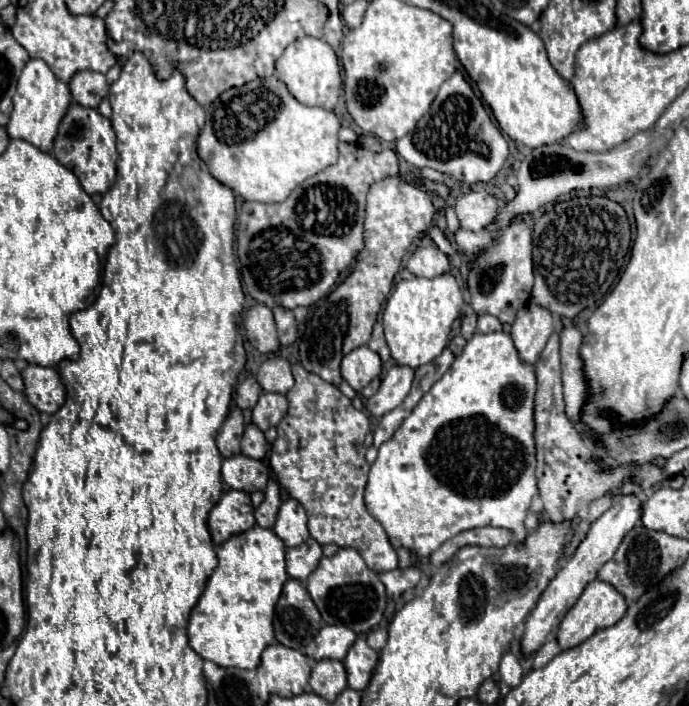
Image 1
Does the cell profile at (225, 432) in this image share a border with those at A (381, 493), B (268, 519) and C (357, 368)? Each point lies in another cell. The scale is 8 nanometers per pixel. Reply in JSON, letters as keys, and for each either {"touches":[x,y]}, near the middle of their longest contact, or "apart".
{"A":"apart","B":"apart","C":"apart"}

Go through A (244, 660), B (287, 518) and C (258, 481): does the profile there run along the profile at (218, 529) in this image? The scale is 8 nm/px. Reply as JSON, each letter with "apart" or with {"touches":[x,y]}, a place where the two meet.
{"A":{"touches":[234,535]},"B":"apart","C":{"touches":[238,489]}}

